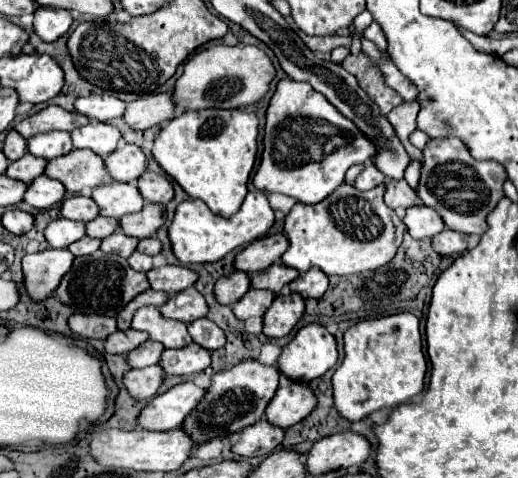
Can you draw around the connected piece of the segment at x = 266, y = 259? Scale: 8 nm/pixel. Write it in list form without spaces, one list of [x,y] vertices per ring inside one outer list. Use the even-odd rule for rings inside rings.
[[[284,233],[268,235],[264,239],[252,241],[244,251],[236,255],[234,267],[246,273],[256,273],[268,269],[272,263],[280,261],[280,255],[288,249],[288,237]]]

